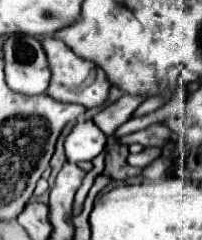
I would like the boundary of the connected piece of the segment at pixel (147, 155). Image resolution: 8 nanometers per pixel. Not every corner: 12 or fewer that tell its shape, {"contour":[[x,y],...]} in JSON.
{"contour":[[148,147],[129,154],[131,166],[144,168],[160,155],[161,149]]}

